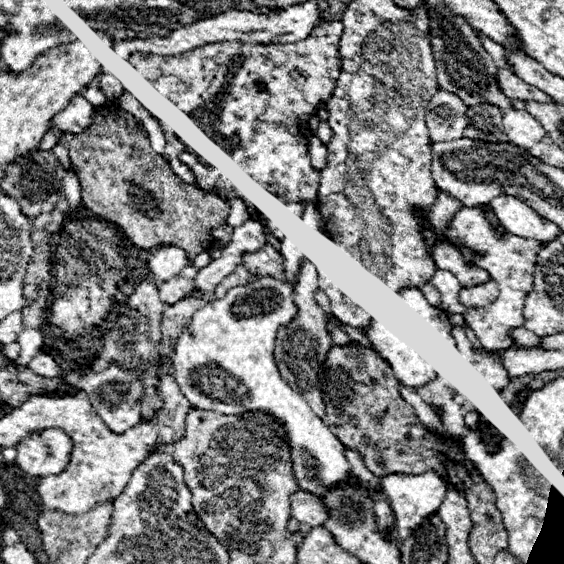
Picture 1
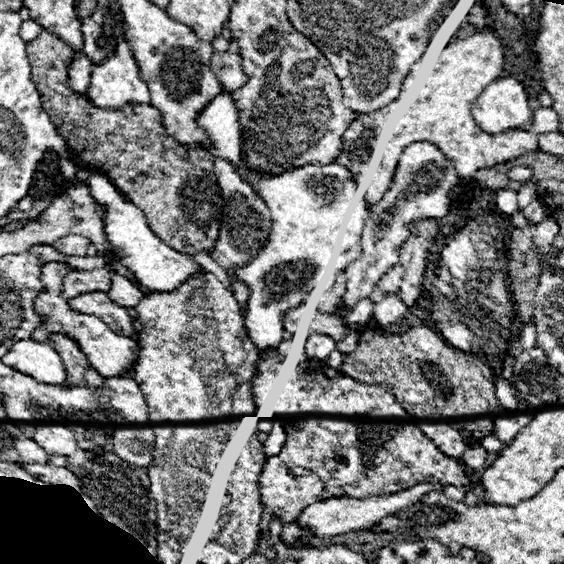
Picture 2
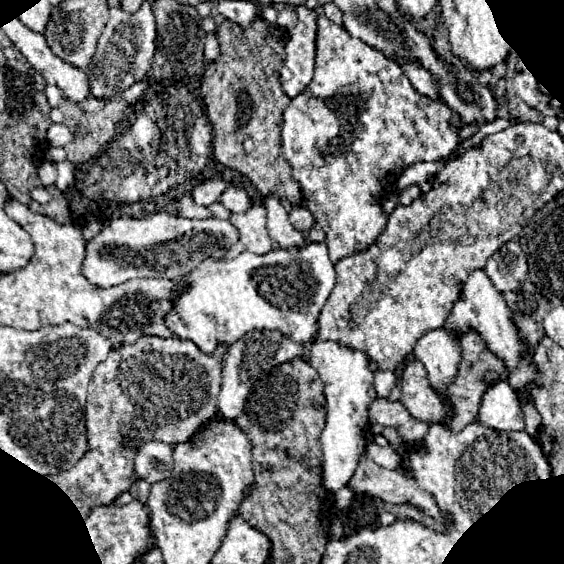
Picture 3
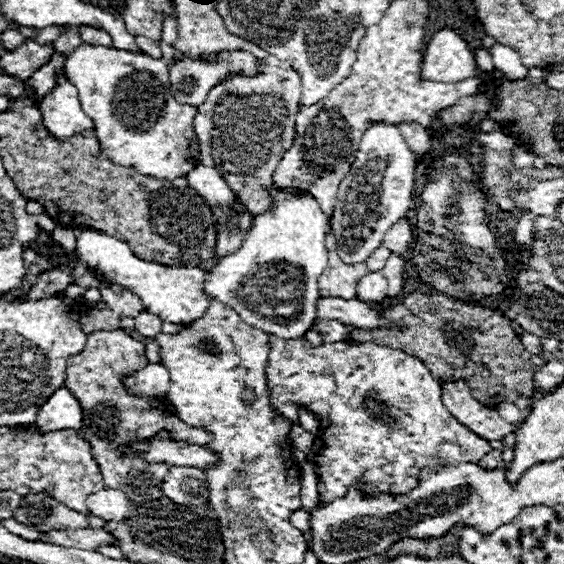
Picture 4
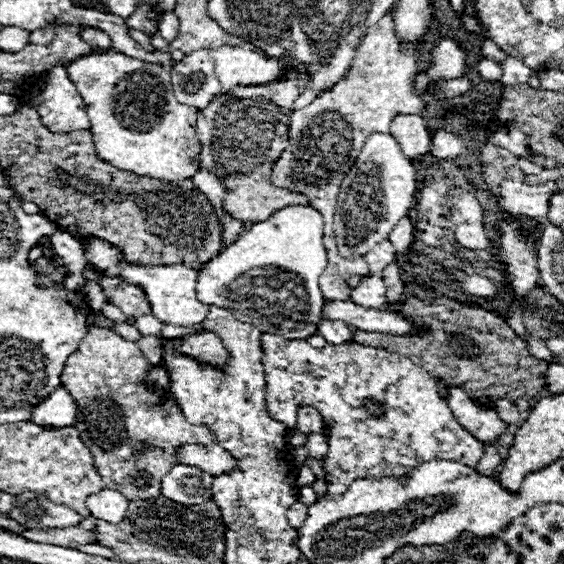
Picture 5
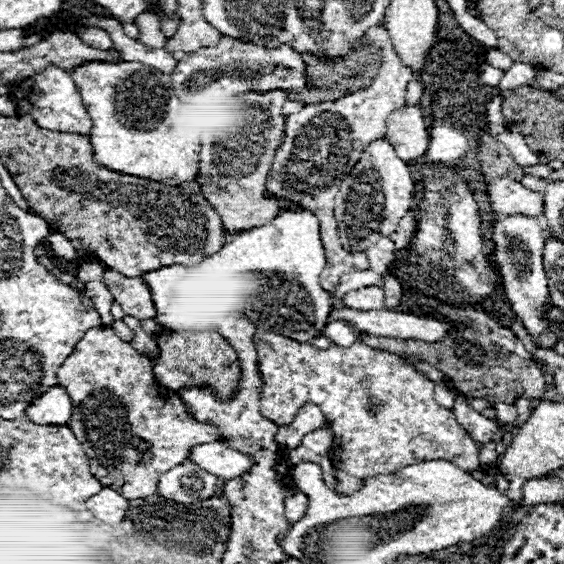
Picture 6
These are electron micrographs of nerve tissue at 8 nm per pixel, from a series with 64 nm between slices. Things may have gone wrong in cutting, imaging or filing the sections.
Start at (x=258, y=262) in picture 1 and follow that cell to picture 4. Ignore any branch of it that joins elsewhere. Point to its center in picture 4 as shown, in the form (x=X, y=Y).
(x=330, y=308)

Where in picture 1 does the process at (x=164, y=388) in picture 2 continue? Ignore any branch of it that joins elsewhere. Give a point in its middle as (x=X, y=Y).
(x=377, y=171)

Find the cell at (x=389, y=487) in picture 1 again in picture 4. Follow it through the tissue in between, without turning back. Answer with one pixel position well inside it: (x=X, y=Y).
(x=63, y=110)

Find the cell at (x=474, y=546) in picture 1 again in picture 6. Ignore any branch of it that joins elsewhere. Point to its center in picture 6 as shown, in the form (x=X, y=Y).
(x=134, y=225)

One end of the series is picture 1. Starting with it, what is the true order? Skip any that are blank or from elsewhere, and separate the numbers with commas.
1, 2, 3, 4, 5, 6

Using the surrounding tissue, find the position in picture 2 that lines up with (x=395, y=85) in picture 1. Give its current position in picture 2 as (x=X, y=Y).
(x=188, y=467)

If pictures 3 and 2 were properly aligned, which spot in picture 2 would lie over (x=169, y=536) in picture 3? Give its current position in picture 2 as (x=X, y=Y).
(x=167, y=27)

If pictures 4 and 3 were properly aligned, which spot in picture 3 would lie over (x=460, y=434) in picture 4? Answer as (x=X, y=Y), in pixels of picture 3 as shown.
(x=329, y=53)

